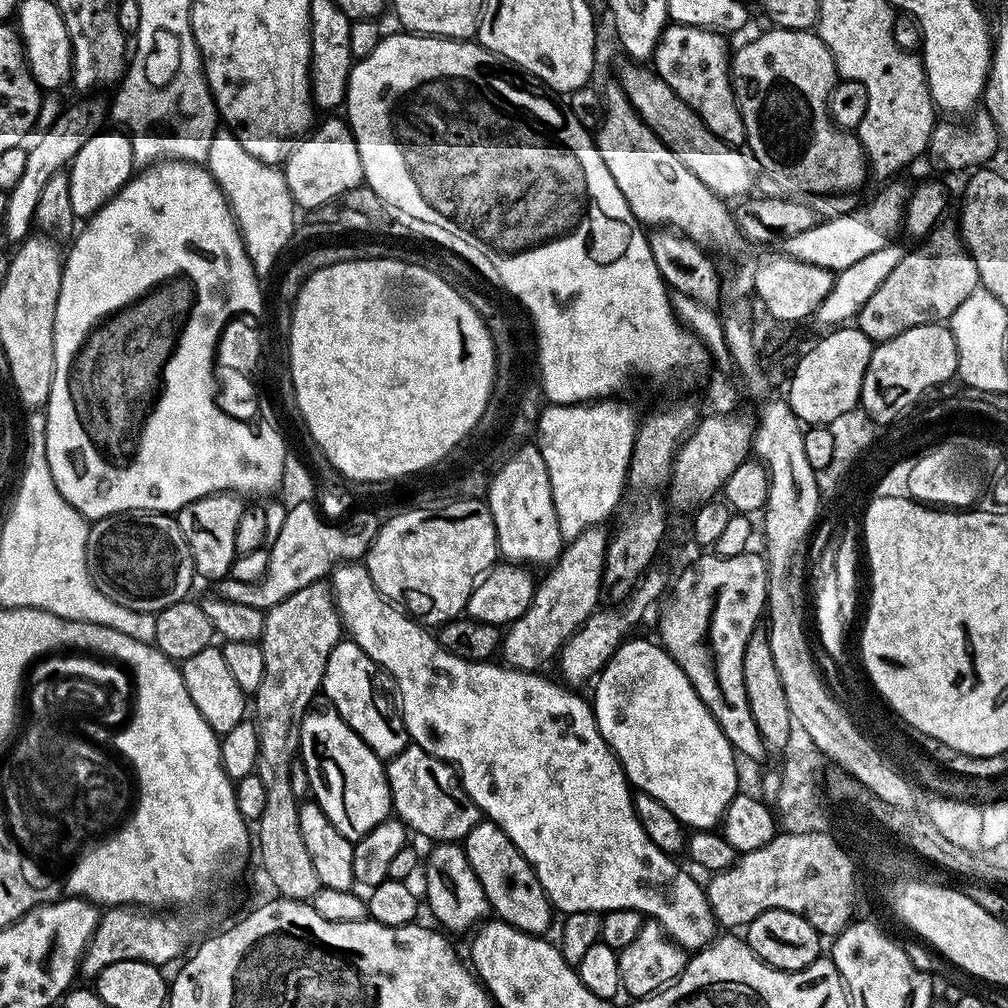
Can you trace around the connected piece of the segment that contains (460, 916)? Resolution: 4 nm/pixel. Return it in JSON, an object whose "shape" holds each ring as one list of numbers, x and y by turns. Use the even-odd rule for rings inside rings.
{"shape":[[436,842,431,847,428,857,425,860,423,857,422,860,424,896,428,899,428,908,432,911,433,918,441,924,437,924,441,929,449,933,464,931,467,933,475,929,489,915,486,890,482,890,482,882,478,882,478,874,474,874,474,866,470,866,459,843]]}

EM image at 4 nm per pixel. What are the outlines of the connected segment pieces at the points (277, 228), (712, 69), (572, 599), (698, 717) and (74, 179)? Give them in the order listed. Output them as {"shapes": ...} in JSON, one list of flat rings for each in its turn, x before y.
{"shapes":[[[226,126,217,127,210,142,210,154,207,155,205,165,231,206,252,268,257,277,264,278,279,262,284,247,291,242,292,235,296,232,298,214,283,171,275,165,262,163,252,154,247,154]],[[669,23,660,36,654,57,654,71,666,81,686,102,688,108,694,109,714,135,722,142,733,146,745,143,744,123,736,96,732,92,730,75,730,47,723,35,710,28,695,28]],[[597,526,588,528,582,534,571,537,565,543,560,557,547,569,548,572,536,586,526,614,507,625,502,636,503,663,523,672,543,669,548,659,555,657,560,648,576,632,584,627,592,613,597,611,602,600,600,579,604,569,604,551,610,539,607,531]],[[625,639,598,673,594,699,596,728,619,758,624,775,633,789,662,802,662,806,666,806,666,810,670,810,670,814,677,816,680,823,689,829,715,829,723,821,724,812,732,799,738,795,738,753,702,698,698,698,690,678,686,678,675,658,664,651,659,643,632,639]],[[115,131,95,132,90,142,86,142,86,146,82,146,78,154,74,154,72,163,66,169,70,178,70,206,74,206,74,214,77,218,92,216,134,175,136,159,132,153,132,139,123,131]]]}

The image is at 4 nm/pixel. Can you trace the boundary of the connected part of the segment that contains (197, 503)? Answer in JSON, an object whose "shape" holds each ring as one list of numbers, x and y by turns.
{"shape":[[216,492,213,496,203,496,190,502,185,508,175,513,178,526,188,539,192,567,197,577,205,576,209,582,224,579,232,571,237,550,234,546,234,530,238,530,238,518,242,518,245,501,231,492]]}

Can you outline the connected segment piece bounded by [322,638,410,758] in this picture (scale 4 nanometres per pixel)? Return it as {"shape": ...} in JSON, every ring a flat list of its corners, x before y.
{"shape":[[351,638,341,639,330,650,322,692,323,695,328,695,327,703,338,710,338,714,362,737,366,746,370,746,374,755,391,758,408,747,408,731,394,699,388,673,375,664]]}

